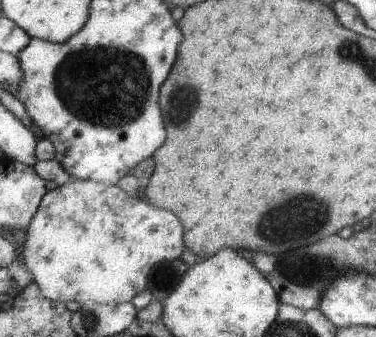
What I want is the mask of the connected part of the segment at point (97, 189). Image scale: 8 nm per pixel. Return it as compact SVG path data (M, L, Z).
M75 180L48 190L26 226L22 262L40 293L49 300L83 303L122 303L146 288L146 276L156 262L176 259L184 242L183 228L175 214L128 195L116 184Z

